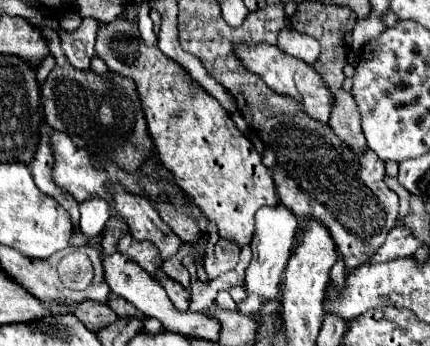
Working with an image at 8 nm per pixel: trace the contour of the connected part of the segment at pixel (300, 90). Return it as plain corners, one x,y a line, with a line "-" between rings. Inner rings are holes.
237,45
237,57
243,61
243,65
257,73
271,89
275,89
281,95
289,95
295,101
299,101
299,107
313,119
317,119
319,123
327,125
329,123
329,115
333,111
333,97
329,87
323,83
321,75
307,63
303,63
301,59
295,59
287,53
283,53
279,47
275,45

